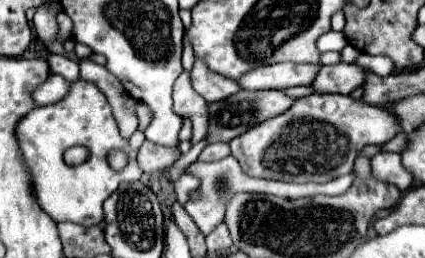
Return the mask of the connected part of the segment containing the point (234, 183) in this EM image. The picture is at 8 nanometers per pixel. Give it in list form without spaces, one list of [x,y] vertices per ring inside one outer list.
[[[225,157],[221,161],[213,161],[213,163],[191,163],[187,167],[189,173],[197,175],[201,179],[201,193],[203,197],[199,201],[189,201],[185,203],[185,211],[193,217],[193,221],[197,223],[199,231],[203,235],[209,235],[213,231],[213,227],[217,227],[217,223],[223,221],[223,213],[225,213],[225,203],[235,195],[235,193],[265,193],[265,195],[277,195],[277,197],[285,197],[285,199],[301,199],[301,197],[309,197],[309,195],[341,195],[345,193],[351,183],[353,183],[353,173],[349,175],[343,175],[343,177],[337,177],[329,183],[303,183],[303,185],[297,185],[297,183],[283,183],[283,181],[269,181],[269,179],[257,179],[257,177],[249,177],[241,171],[239,163],[235,157]]]

